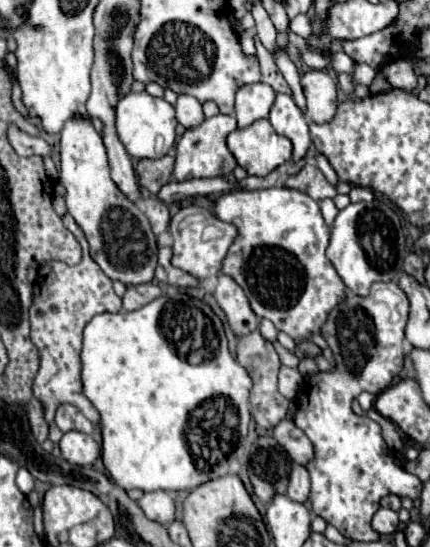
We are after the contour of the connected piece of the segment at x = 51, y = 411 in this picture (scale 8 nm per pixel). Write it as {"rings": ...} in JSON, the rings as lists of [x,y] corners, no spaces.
{"rings":[[[67,213],[63,217],[65,225],[71,225],[71,233],[77,237],[77,241],[83,247],[83,259],[77,265],[67,265],[61,261],[51,261],[49,265],[41,267],[39,277],[39,295],[33,297],[29,321],[31,321],[31,341],[39,349],[41,355],[41,367],[33,381],[33,393],[39,401],[45,405],[45,419],[47,423],[53,423],[55,411],[63,403],[75,405],[93,425],[99,425],[99,413],[91,405],[91,401],[83,395],[81,385],[81,333],[83,327],[99,313],[117,313],[121,311],[119,297],[113,291],[113,281],[101,271],[101,267],[93,261],[89,255],[89,243],[81,231],[81,227],[75,223],[75,219]]]}

